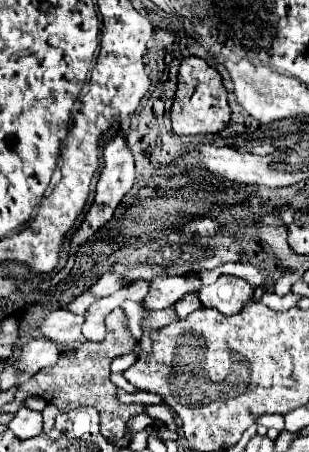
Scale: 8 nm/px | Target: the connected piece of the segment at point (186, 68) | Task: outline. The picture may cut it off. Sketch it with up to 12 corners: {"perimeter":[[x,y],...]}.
{"perimeter":[[200,57],[180,63],[176,135],[230,123],[222,77]]}

